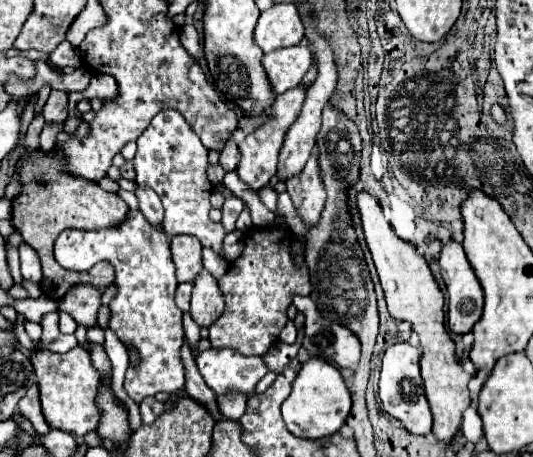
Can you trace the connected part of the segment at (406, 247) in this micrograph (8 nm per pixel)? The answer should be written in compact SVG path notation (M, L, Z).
M359 193L357 195L357 205L363 221L363 231L367 245L371 249L383 291L385 291L385 301L387 309L393 319L401 319L411 323L413 333L419 335L421 339L421 377L423 377L423 387L427 401L431 405L433 413L433 433L439 437L439 441L449 441L455 437L461 425L463 411L469 407L471 397L467 383L471 375L467 375L455 355L455 343L449 337L445 329L445 315L443 315L443 303L445 297L427 265L427 261L417 253L417 249L399 239L391 225L385 221L381 207L375 203L375 199L369 193Z

